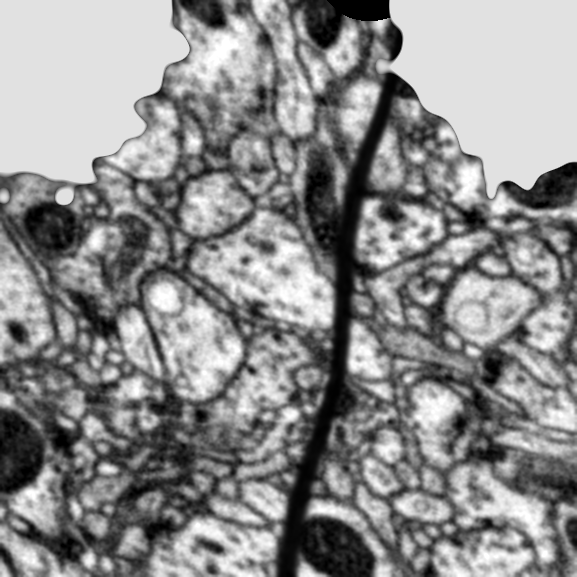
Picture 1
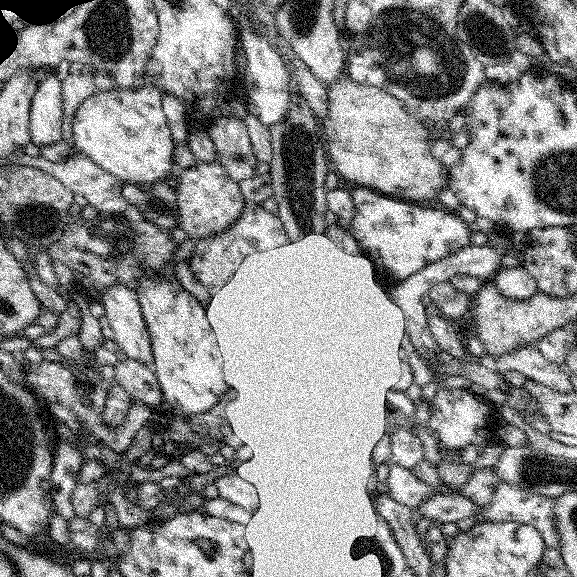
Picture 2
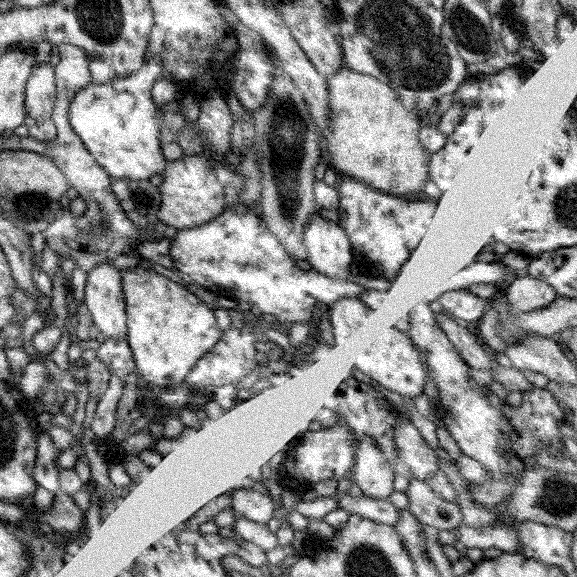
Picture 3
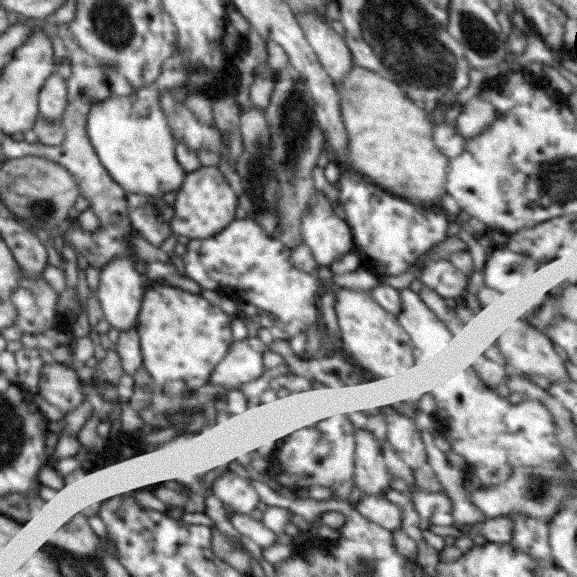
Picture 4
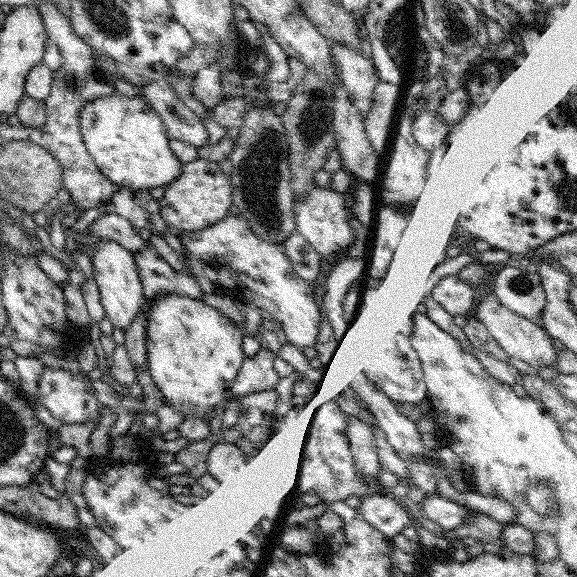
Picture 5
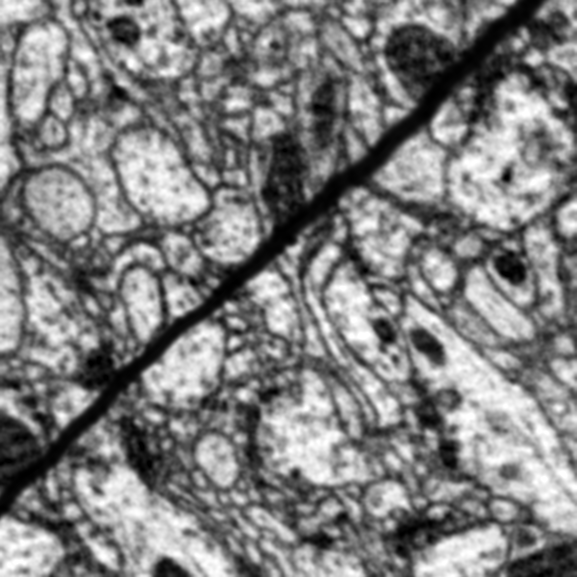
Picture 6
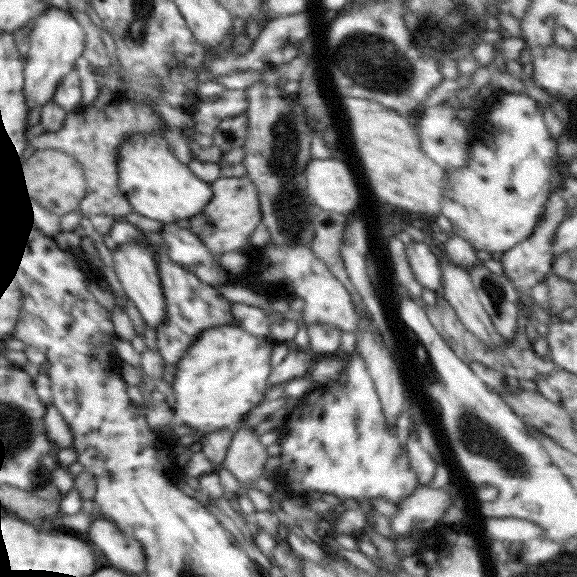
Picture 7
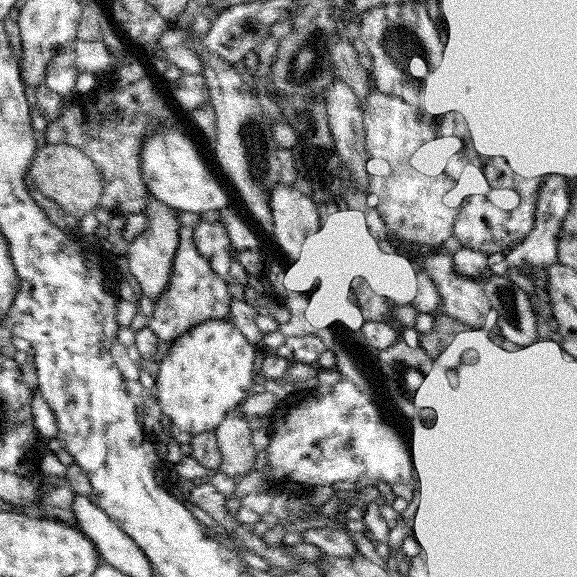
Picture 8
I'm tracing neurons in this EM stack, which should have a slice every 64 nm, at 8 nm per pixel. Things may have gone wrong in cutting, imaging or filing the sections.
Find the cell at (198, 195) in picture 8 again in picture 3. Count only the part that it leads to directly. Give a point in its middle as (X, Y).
(118, 120)

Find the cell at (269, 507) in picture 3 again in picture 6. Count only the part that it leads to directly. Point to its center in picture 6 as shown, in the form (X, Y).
(216, 456)

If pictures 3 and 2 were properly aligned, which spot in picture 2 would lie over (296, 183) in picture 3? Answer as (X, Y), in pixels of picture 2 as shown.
(309, 187)

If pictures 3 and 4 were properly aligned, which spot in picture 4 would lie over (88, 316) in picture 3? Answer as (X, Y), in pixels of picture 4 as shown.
(99, 319)

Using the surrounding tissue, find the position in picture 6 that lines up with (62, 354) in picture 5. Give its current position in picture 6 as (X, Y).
(82, 377)

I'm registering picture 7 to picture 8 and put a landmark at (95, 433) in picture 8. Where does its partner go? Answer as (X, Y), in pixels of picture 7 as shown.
(104, 442)

